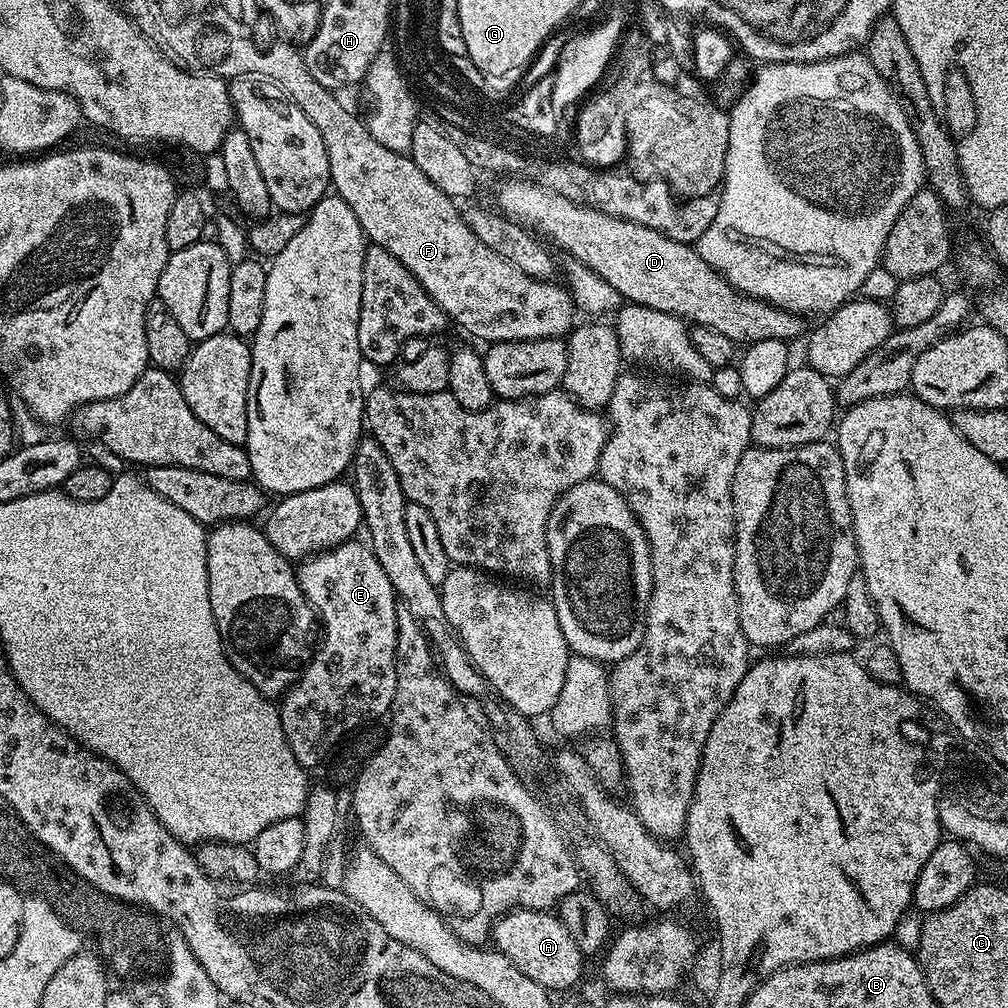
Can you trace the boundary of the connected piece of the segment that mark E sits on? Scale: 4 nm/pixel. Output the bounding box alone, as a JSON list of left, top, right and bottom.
[278,538,398,770]

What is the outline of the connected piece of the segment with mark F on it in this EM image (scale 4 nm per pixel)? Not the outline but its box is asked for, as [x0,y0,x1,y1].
[263,42,577,342]

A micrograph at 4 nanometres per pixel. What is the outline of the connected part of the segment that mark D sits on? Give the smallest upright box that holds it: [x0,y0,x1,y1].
[495,178,806,346]

